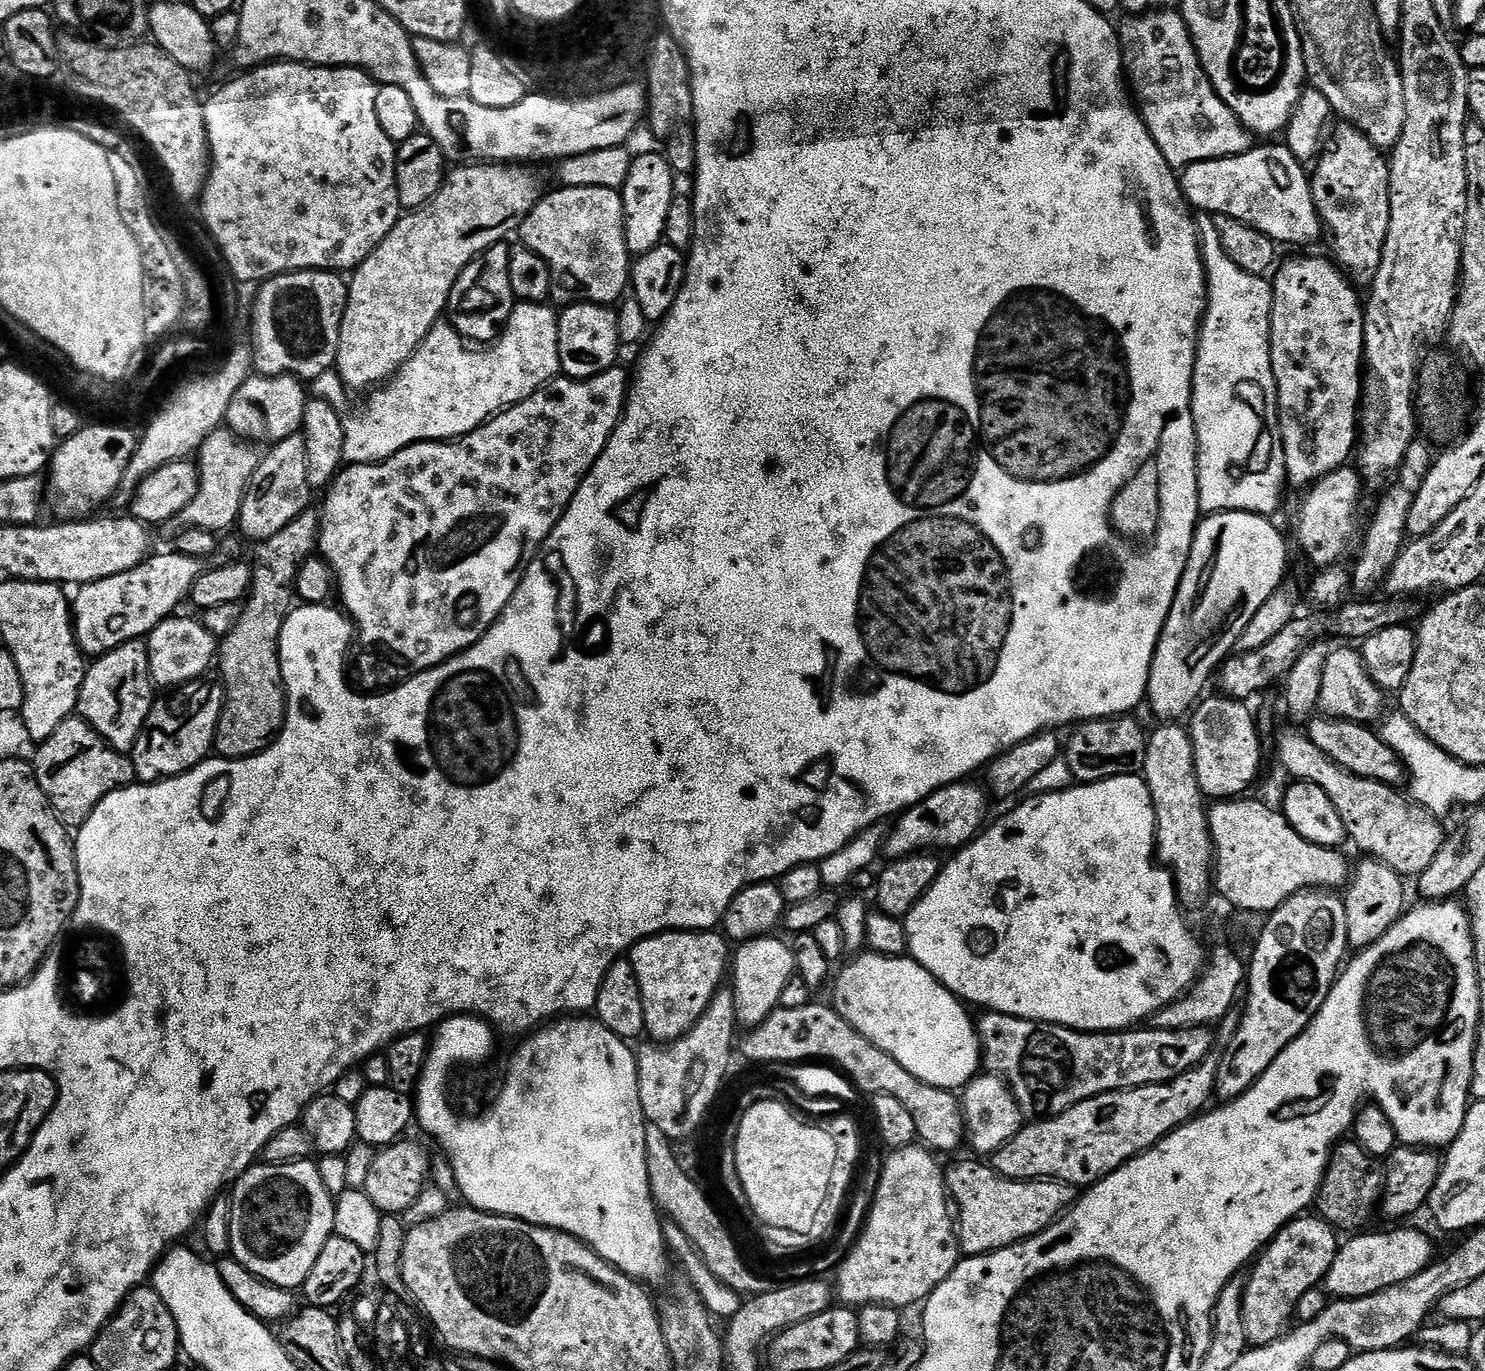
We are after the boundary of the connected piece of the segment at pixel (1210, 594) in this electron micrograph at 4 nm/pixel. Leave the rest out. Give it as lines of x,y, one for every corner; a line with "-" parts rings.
1217,512
1205,515
1196,525
1188,568
1180,579
1160,641
1156,643
1156,653
1148,675
1146,704
1152,707
1154,715
1161,716
1161,721
1176,722
1193,711
1194,705
1205,695
1204,687
1207,686
1208,679
1211,676
1213,679
1214,673
1235,649
1250,618
1258,614
1262,602
1266,602
1266,598
1274,594
1277,586
1284,583
1284,571
1288,568
1288,548
1272,522
1254,512

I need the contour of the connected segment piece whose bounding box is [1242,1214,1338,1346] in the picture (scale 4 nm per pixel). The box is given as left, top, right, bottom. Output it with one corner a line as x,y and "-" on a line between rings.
1304,1214
1280,1229
1280,1233
1269,1240
1263,1251
1255,1257
1251,1265
1252,1273
1246,1276
1242,1298
1242,1330
1246,1330
1249,1345
1269,1344
1284,1335
1286,1329
1293,1323
1300,1294
1317,1287
1327,1277
1338,1251
1336,1236
1338,1237
1337,1229
1327,1224
1325,1220
1321,1220
1319,1215

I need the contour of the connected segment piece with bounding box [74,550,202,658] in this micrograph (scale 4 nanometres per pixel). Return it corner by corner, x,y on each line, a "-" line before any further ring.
175,550
164,552
161,556
149,555
134,570
126,570
122,574
114,574
110,578
102,578
98,582
79,585
77,596
74,596
74,627
76,642
85,657
104,656
110,650
122,646
131,640
147,637
163,620
177,611
180,603
189,599
194,582
202,571
201,561
195,556
187,556

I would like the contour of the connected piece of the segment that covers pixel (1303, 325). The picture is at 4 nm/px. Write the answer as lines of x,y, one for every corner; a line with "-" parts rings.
1296,256
1281,263
1271,277
1272,325
1270,326
1270,358
1276,383
1276,405
1280,407
1280,437
1284,447
1284,465
1288,471
1287,483
1311,486
1326,474
1345,467
1358,448
1358,413
1362,407
1362,365
1364,364
1364,310
1365,305
1356,297
1357,289
1331,259
1320,256

